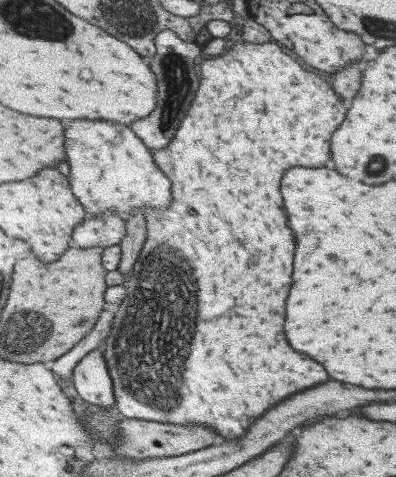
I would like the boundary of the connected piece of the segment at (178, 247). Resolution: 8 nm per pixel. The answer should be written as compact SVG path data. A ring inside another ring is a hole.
M235 43L223 55L214 56L201 64L201 87L195 103L191 105L183 125L173 141L163 151L155 153L155 163L173 179L175 185L175 201L167 213L155 211L155 207L147 207L144 211L148 225L148 237L138 263L130 275L126 286L126 297L120 305L113 322L111 335L107 337L107 349L104 349L107 365L114 383L116 408L127 418L173 425L201 425L217 431L224 441L235 441L247 435L251 425L261 419L271 407L281 401L293 397L299 391L307 391L321 383L327 383L331 377L325 367L313 361L303 353L295 353L285 337L285 315L287 315L287 297L293 283L293 259L295 259L295 233L289 227L283 195L281 195L281 179L287 169L293 167L325 167L331 159L331 137L339 129L339 125L347 117L347 107L337 97L333 83L327 83L321 75L313 73L297 57L283 53L277 43L256 45L255 43Z

